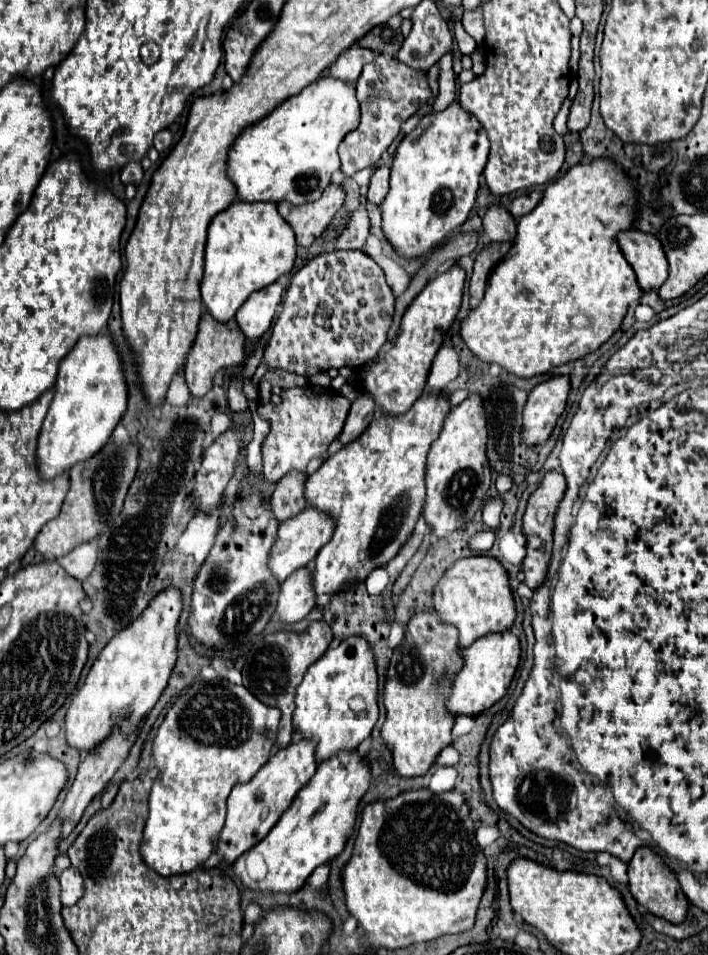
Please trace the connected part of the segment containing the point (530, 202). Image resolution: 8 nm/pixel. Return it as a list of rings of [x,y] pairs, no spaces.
[[[531,191],[531,193],[525,193],[525,195],[519,195],[511,201],[511,207],[509,207],[509,213],[513,215],[515,221],[519,221],[521,215],[533,211],[537,205],[537,191]]]

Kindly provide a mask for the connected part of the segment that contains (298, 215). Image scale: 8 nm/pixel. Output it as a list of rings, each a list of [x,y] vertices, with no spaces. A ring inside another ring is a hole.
[[[329,185],[323,191],[323,197],[311,201],[303,207],[291,207],[289,203],[279,203],[279,215],[291,225],[295,231],[295,239],[299,247],[309,247],[331,223],[337,209],[343,205],[345,193],[341,187]]]

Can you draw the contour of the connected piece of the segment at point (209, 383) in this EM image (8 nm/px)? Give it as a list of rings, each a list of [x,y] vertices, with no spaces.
[[[203,313],[201,323],[199,323],[199,333],[197,339],[191,347],[191,353],[185,361],[185,381],[193,397],[203,397],[211,387],[213,387],[213,375],[219,369],[225,367],[237,367],[245,361],[245,339],[241,331],[237,331],[235,321],[229,323],[219,323],[215,321],[209,313]]]

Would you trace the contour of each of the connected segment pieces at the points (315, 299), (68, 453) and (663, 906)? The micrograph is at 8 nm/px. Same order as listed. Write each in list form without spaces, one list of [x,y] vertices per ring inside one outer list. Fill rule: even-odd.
[[[319,255],[303,265],[291,279],[283,309],[273,325],[271,339],[265,347],[261,365],[269,371],[287,371],[311,377],[331,367],[361,367],[377,357],[387,341],[387,331],[393,321],[395,297],[385,283],[381,267],[367,255]]]
[[[109,335],[81,337],[75,351],[63,359],[55,383],[55,397],[43,421],[37,443],[37,469],[43,481],[51,481],[75,463],[91,459],[109,441],[109,435],[127,409],[127,387],[119,355]]]
[[[649,847],[637,849],[633,859],[629,861],[627,873],[629,873],[629,889],[631,889],[631,893],[633,893],[633,897],[639,905],[643,905],[649,913],[653,913],[661,919],[667,919],[673,925],[685,921],[685,917],[687,917],[687,897],[683,895],[675,875],[669,871],[669,867],[661,861],[661,857],[655,851],[651,851]]]

